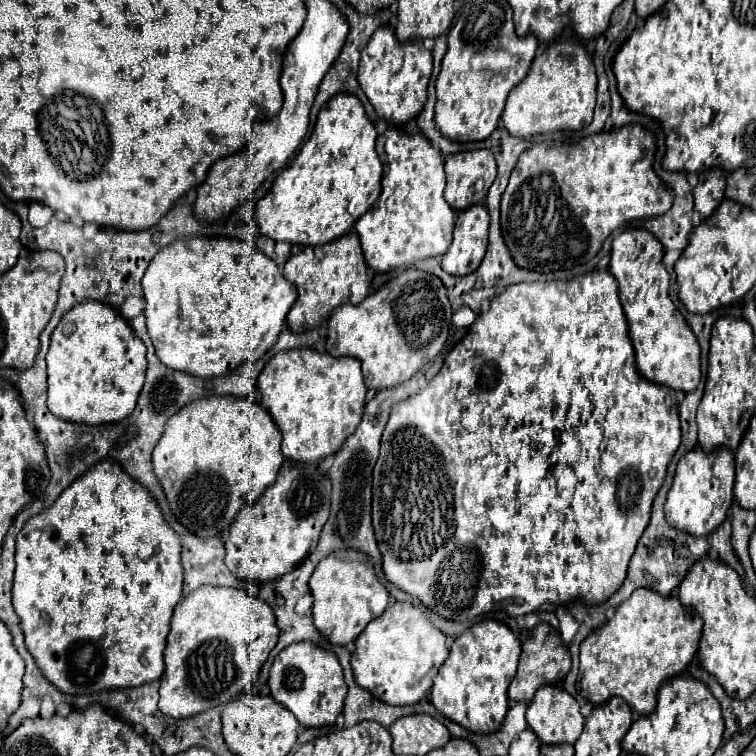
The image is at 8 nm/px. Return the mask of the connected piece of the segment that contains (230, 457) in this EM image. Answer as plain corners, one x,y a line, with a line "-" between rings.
213,395
185,405
167,421
165,433
153,451
153,473
165,491
173,515
183,527
197,537
225,537
231,521
243,505
251,505
275,483
283,461
279,427
261,405
239,397

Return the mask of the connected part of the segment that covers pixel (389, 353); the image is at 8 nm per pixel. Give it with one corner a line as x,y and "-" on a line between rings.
407,269
359,305
339,305
339,309
331,313
327,353
333,357
349,355
359,359
369,389
381,391
395,387
411,379
441,353
451,327
451,315
453,309
439,277

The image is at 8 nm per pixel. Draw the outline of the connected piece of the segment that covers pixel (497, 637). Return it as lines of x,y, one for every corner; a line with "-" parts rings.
481,621
473,625
451,645
451,655
431,687
431,703
443,717
471,733
493,733
503,725
509,709
507,687
515,677
519,653
521,643
505,623

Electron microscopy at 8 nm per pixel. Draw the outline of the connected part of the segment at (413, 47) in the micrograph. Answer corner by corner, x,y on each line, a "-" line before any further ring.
379,27
371,41
361,51
359,63
359,85
369,97
377,117
403,125
415,119
425,101
427,101
427,87
433,71
433,57
431,51
423,47
421,41
399,41
389,27

